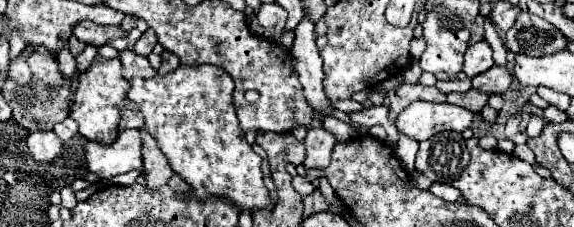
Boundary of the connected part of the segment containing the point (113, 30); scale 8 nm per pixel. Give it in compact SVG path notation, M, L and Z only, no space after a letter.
M83 21L75 27L73 33L79 41L87 43L87 45L95 45L95 47L103 47L107 45L111 39L117 37L127 37L125 31L121 31L119 27L103 27L103 25L95 25L91 21Z

